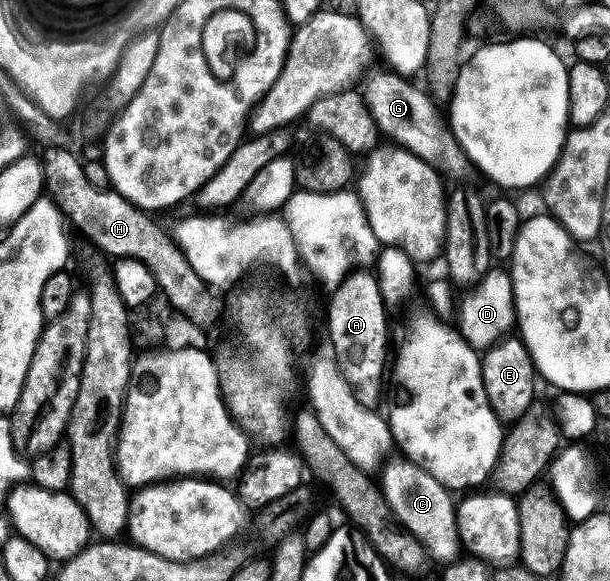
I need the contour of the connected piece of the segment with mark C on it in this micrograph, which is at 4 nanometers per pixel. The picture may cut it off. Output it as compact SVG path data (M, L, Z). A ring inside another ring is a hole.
M391 457L380 470L380 489L395 519L403 531L413 534L422 542L433 561L435 558L441 564L446 564L457 559L464 547L462 539L458 537L458 512L455 499L450 499L453 498L451 491L439 484L424 467L405 457L397 457Z

